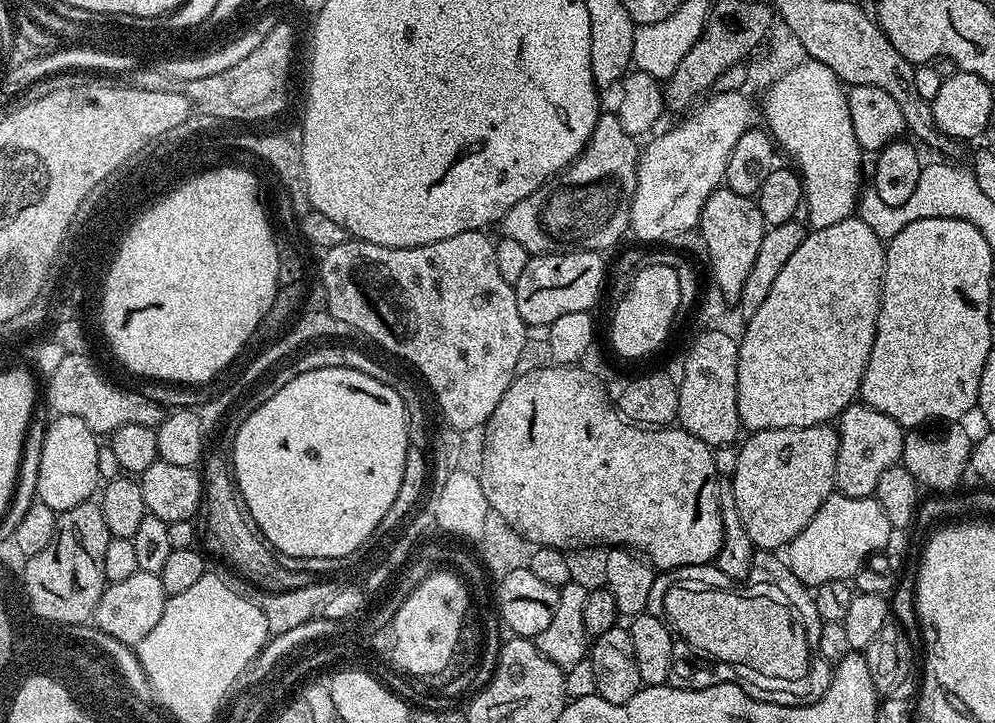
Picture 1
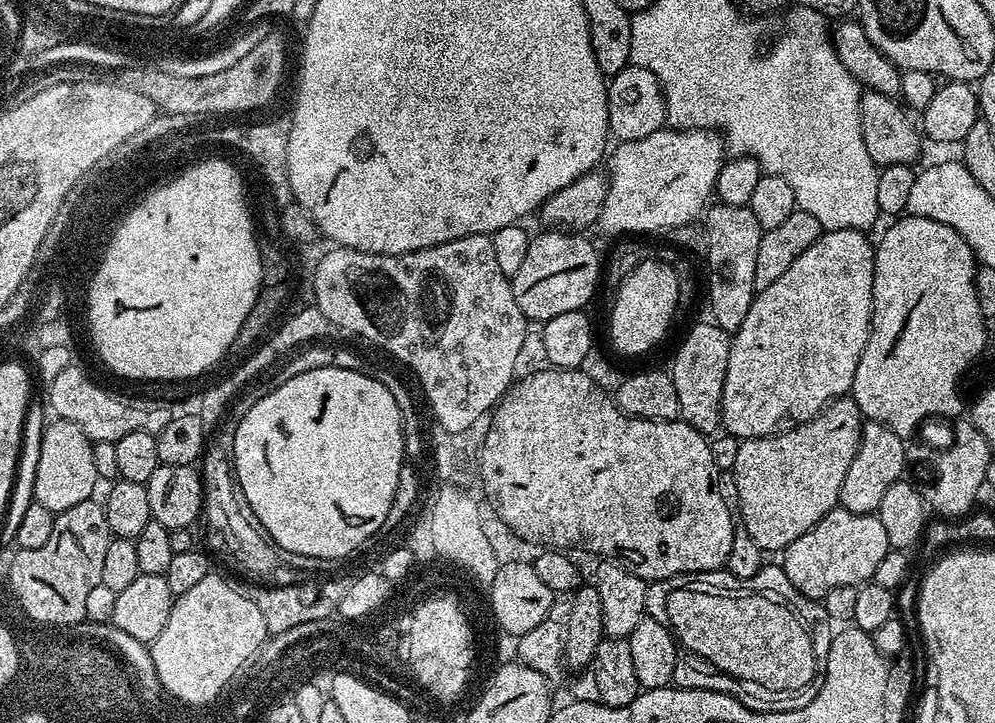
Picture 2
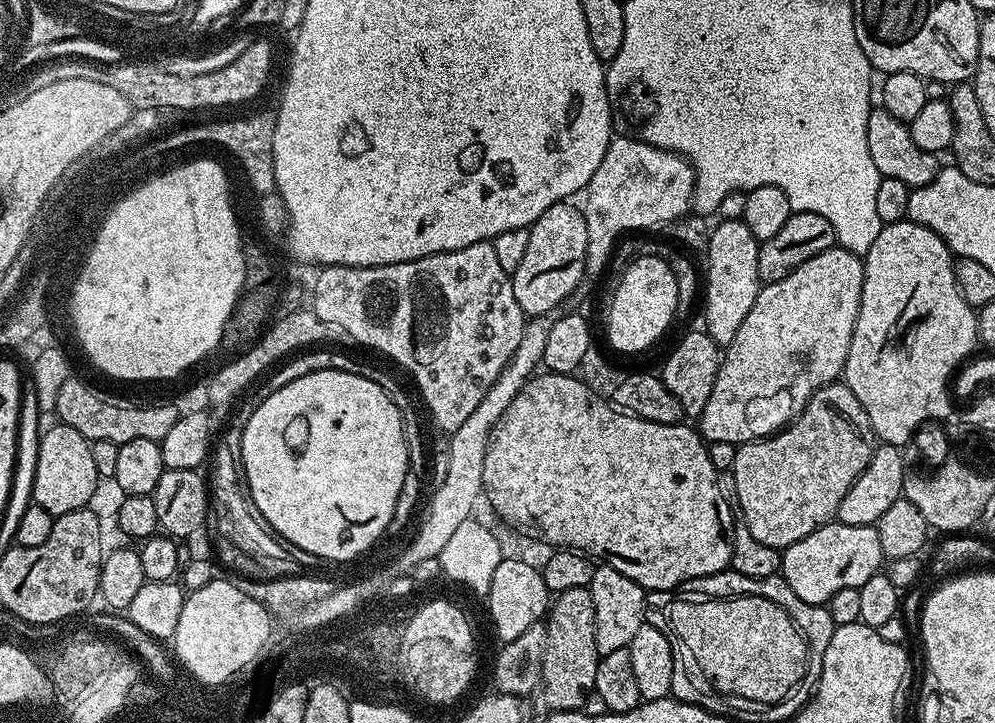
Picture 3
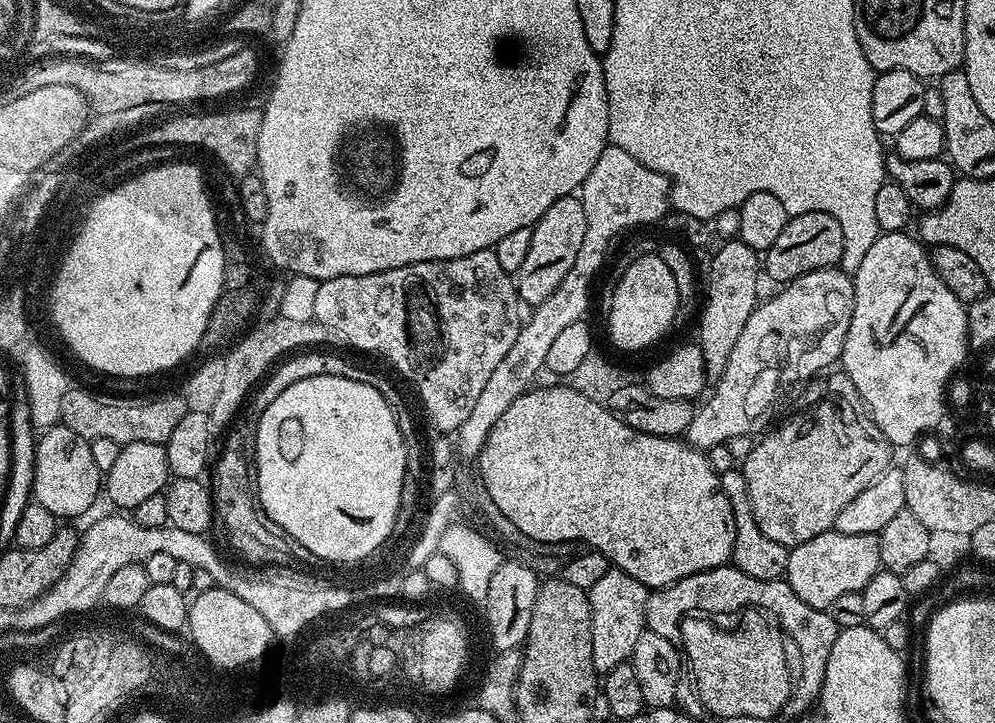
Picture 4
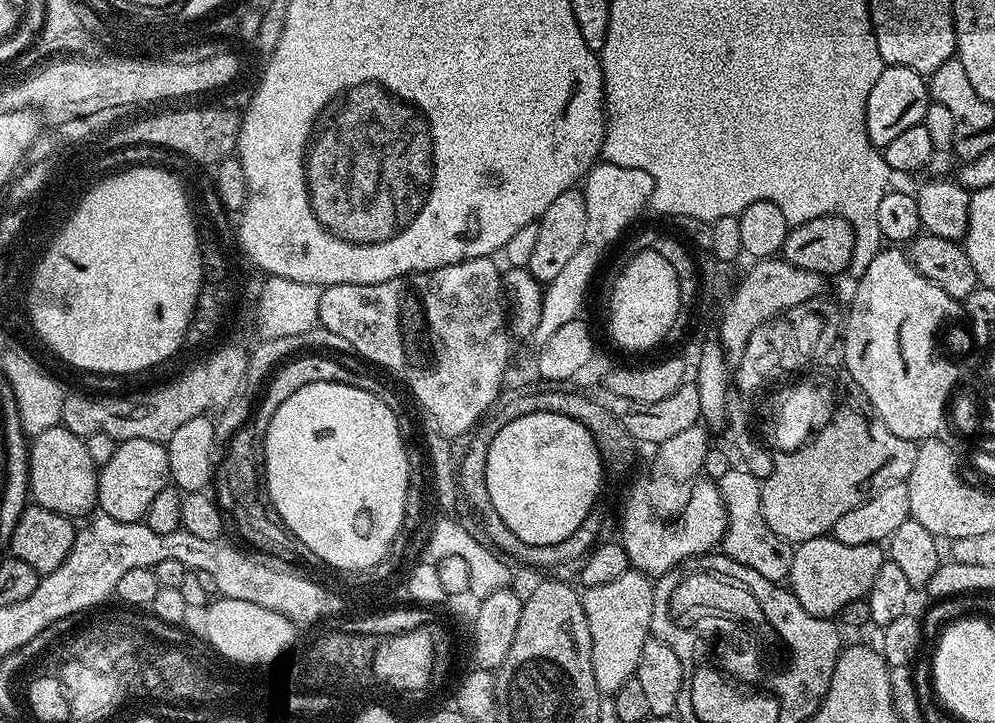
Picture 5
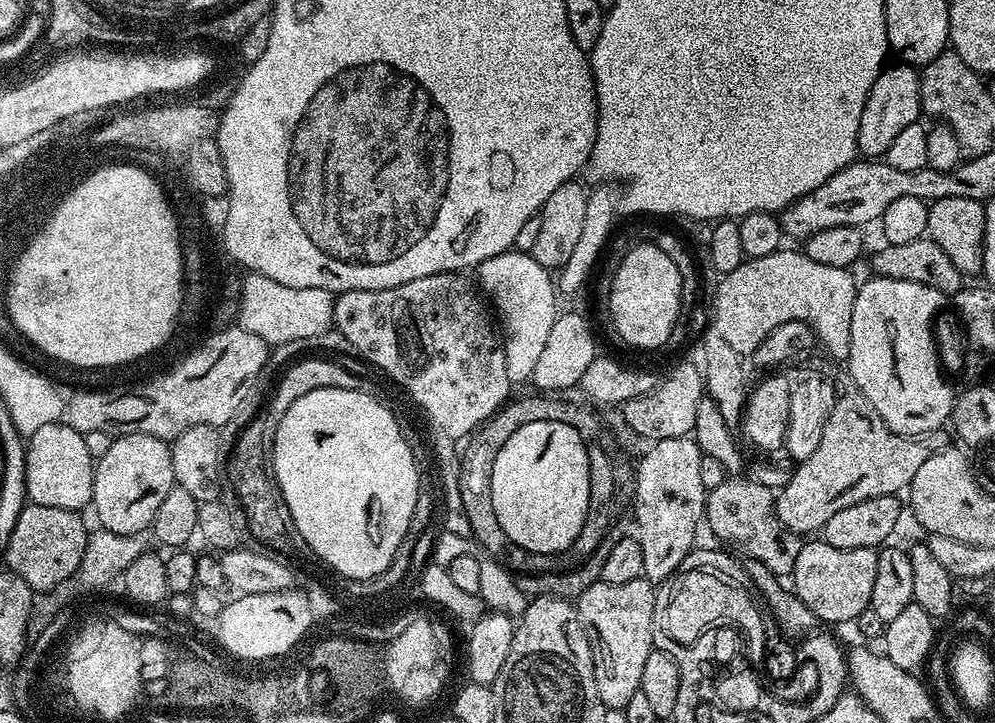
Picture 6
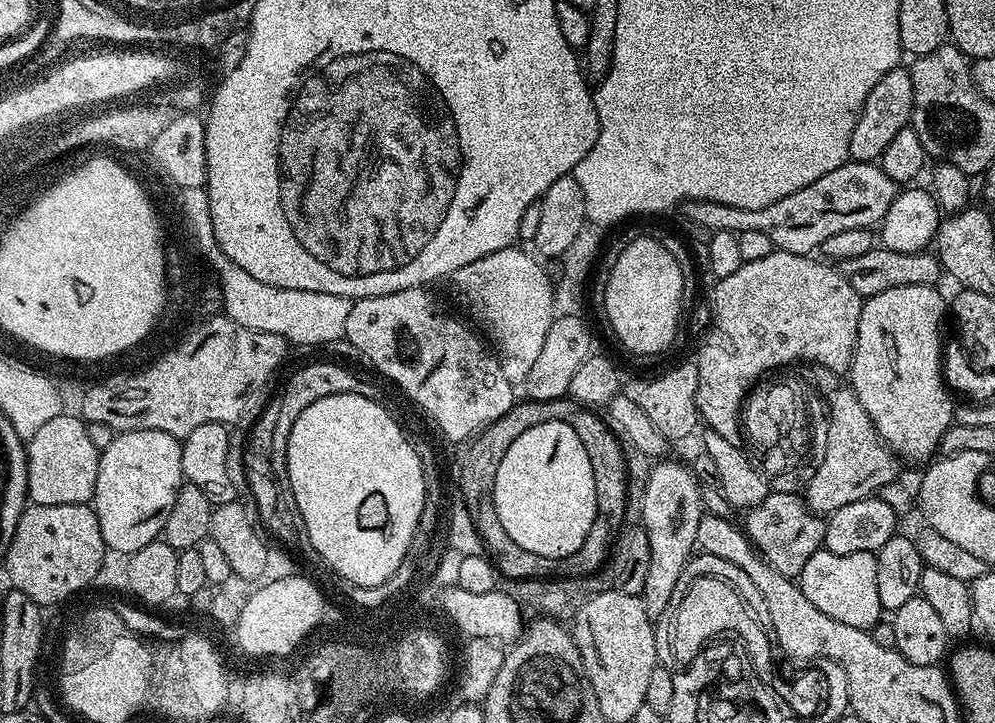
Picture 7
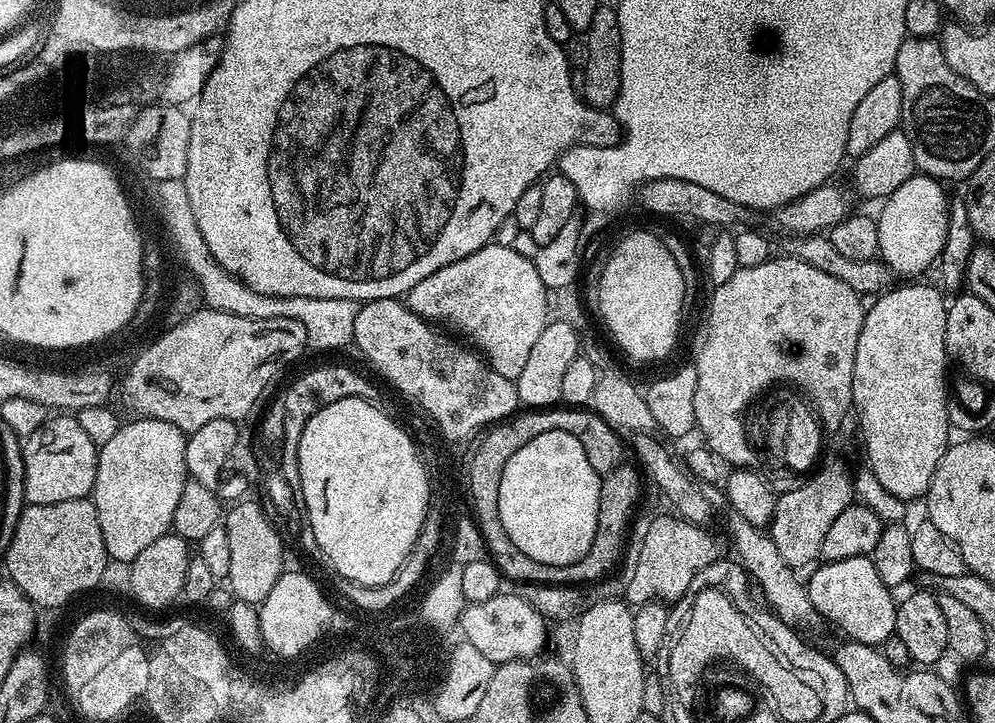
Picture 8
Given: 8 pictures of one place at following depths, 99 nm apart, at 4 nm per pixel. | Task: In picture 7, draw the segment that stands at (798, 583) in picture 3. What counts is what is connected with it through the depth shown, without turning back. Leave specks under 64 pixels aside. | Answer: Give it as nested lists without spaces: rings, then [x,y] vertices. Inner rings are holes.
[[[823,550],[816,552],[798,578],[802,594],[810,598],[810,603],[818,606],[822,614],[843,622],[845,626],[858,626],[870,630],[881,623],[882,609],[878,602],[878,566],[871,552],[862,554],[834,554]]]

